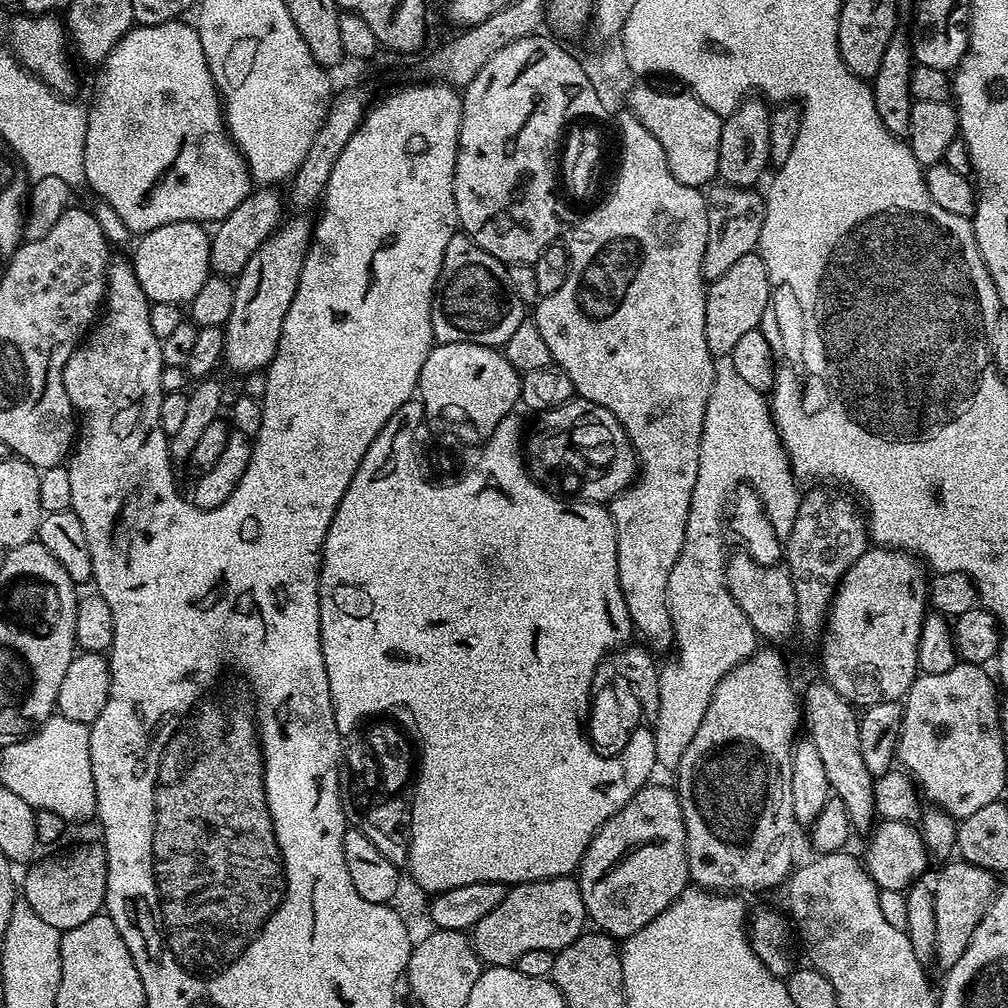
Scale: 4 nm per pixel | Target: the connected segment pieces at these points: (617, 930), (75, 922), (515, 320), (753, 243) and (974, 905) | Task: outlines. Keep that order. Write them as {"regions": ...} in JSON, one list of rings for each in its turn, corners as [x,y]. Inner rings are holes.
{"regions":[[[[656,783],[645,784],[607,820],[580,860],[578,879],[588,920],[613,938],[633,936],[654,922],[690,884],[680,797]]],[[[101,843],[80,846],[62,858],[31,865],[22,878],[22,896],[40,918],[61,932],[80,926],[104,908],[108,861]]],[[[457,234],[446,242],[442,270],[432,297],[432,338],[436,344],[470,342],[500,348],[526,318],[526,306],[510,290],[506,265],[486,254],[469,236]]],[[[723,182],[709,187],[706,192],[708,201],[708,233],[706,234],[706,254],[702,258],[702,270],[705,281],[722,278],[738,258],[756,252],[762,222],[764,221],[765,197],[752,188],[734,188]],[[717,187],[717,188],[716,188]]],[[[959,858],[945,863],[941,868],[944,869],[940,877],[934,880],[934,964],[940,970],[947,970],[958,962],[958,958],[962,958],[962,954],[966,954],[966,946],[970,946],[970,938],[978,922],[998,891],[998,880],[990,870]]]]}

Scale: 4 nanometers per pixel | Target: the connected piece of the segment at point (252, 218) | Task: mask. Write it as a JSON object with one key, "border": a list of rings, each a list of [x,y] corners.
{"border":[[[272,186],[257,187],[249,192],[243,202],[234,206],[234,210],[230,210],[230,214],[224,220],[215,225],[216,233],[213,231],[210,236],[212,242],[210,269],[215,275],[225,278],[239,276],[246,262],[250,262],[254,250],[258,250],[258,246],[262,246],[262,242],[266,242],[280,227],[286,204],[281,193],[279,196],[276,192],[279,191]]]}

